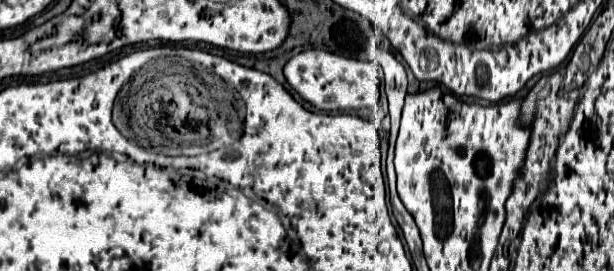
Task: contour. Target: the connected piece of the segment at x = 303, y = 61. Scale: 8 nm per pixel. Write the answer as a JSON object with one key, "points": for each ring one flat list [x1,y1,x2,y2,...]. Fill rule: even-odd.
{"points":[[311,48,293,56,285,64,285,78,291,88,317,110,341,112,371,108,379,102,379,64,363,62,355,58,345,58,331,54,327,50]]}

